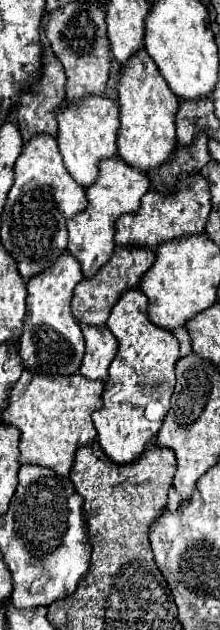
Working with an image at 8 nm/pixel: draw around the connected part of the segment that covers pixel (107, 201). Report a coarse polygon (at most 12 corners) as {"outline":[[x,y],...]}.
{"outline":[[103,159],[87,209],[67,219],[69,253],[93,277],[113,255],[115,221],[149,177]]}

